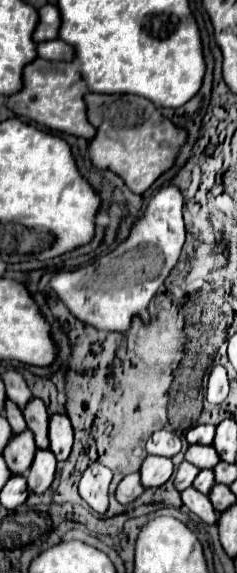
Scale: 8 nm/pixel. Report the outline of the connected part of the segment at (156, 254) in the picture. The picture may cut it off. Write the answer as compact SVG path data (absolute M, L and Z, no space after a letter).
M166 186L152 196L144 216L134 224L134 230L124 244L86 267L58 271L52 278L52 288L82 322L92 324L98 330L126 332L134 316L142 316L144 322L148 320L148 302L178 262L182 244L182 194L176 186Z

